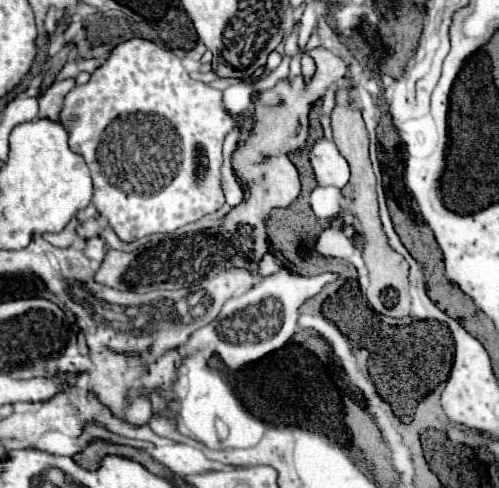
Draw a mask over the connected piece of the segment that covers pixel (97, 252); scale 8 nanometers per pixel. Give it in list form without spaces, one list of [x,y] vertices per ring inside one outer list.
[[[93,237],[93,239],[89,239],[89,241],[85,241],[85,255],[89,257],[89,259],[93,259],[93,261],[97,261],[97,263],[101,263],[103,261],[103,257],[105,257],[105,241],[101,239],[101,237]]]

